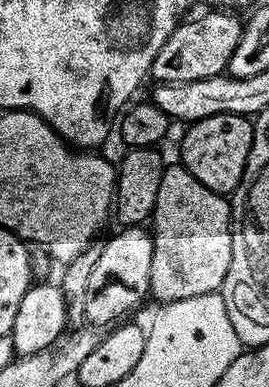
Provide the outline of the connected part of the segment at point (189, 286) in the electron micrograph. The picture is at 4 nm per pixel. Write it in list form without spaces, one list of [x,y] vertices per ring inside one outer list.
[[[183,166],[165,167],[162,186],[158,186],[158,202],[152,211],[150,231],[153,235],[153,257],[150,258],[151,299],[160,304],[178,302],[182,298],[198,298],[198,294],[219,292],[224,284],[226,270],[230,270],[232,257],[232,210],[223,195],[198,182]]]

